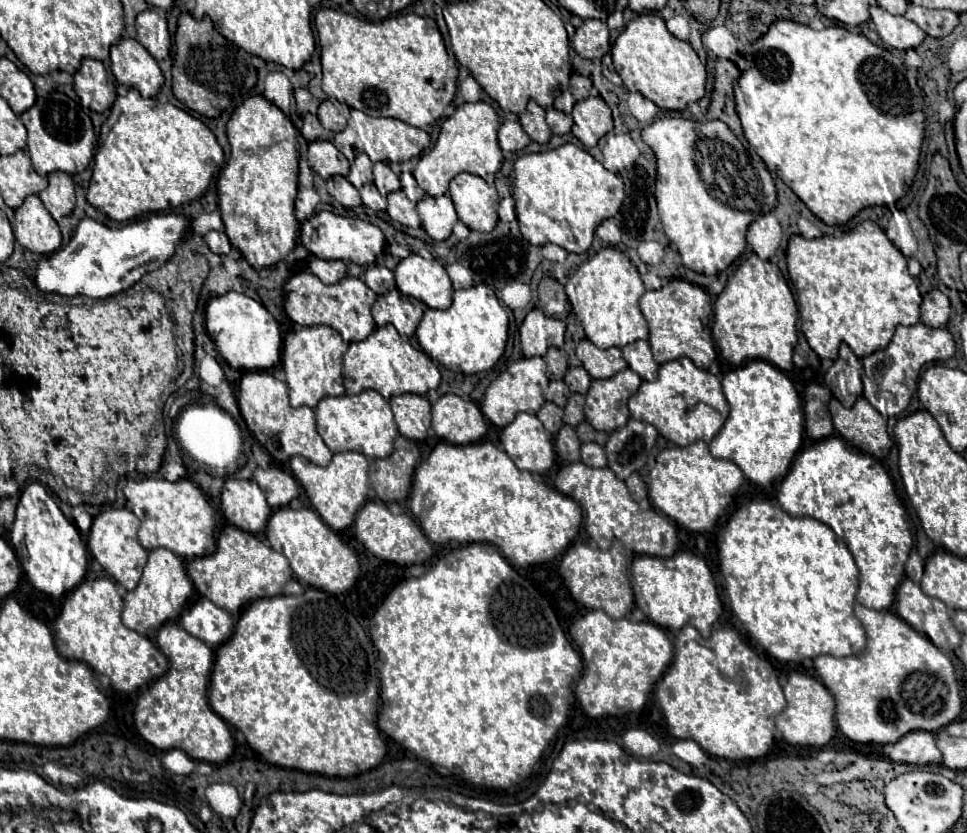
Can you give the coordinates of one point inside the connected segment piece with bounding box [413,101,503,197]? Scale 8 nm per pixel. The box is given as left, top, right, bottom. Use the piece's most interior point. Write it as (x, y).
(467, 143)

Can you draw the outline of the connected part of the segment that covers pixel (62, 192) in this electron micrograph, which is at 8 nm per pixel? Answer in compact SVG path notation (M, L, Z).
M53 171L49 175L49 187L39 197L55 221L71 215L75 207L75 185L71 175L63 171Z

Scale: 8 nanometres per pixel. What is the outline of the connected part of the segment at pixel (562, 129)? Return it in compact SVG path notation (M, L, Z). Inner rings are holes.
M549 107L547 109L547 125L551 127L551 131L555 135L565 135L573 127L573 117L567 115L567 113L561 113L561 111L553 109L553 107Z

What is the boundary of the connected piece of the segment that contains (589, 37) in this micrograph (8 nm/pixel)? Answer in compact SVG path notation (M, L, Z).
M585 19L577 29L571 45L585 59L601 59L611 49L607 23L599 19Z

